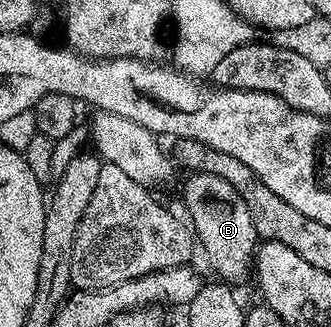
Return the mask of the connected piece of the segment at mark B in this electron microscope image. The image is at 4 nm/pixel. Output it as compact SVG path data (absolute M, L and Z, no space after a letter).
M192 171L185 176L182 183L182 203L190 214L193 234L197 246L206 254L210 267L219 280L231 285L239 285L252 275L254 256L260 246L256 233L256 225L252 225L252 213L248 213L248 205L240 193L224 177L216 177L216 173Z

